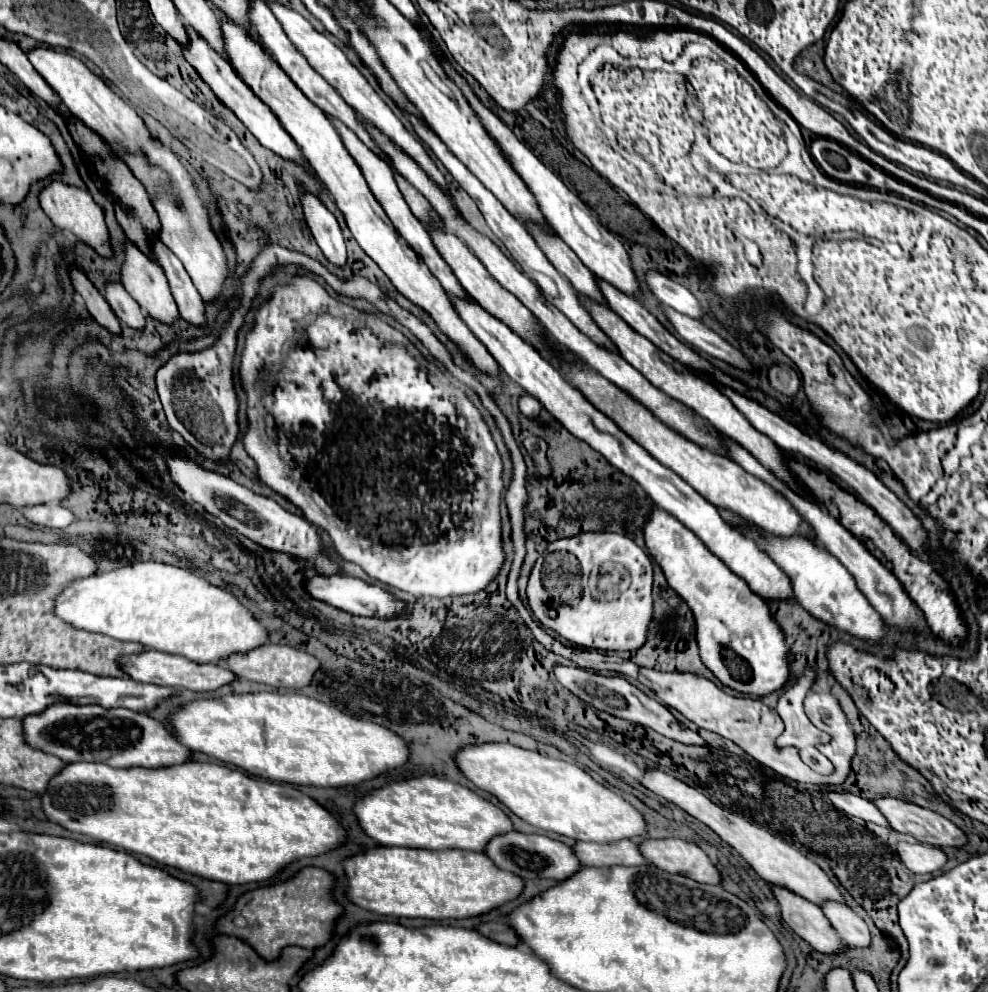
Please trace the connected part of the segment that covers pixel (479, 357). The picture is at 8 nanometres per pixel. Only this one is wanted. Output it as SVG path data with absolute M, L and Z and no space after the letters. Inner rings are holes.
M212 6L212 10L220 22L222 44L224 44L228 64L242 78L242 82L246 82L246 86L274 112L274 116L278 118L282 128L298 144L298 148L302 150L310 168L318 174L320 182L326 186L334 204L342 212L342 216L344 216L352 236L360 244L360 248L384 270L384 274L392 280L392 284L396 286L398 292L402 292L408 300L412 300L414 304L424 308L436 320L440 330L462 346L462 350L468 354L468 358L482 372L496 374L498 372L496 360L474 338L474 334L470 334L470 330L466 328L466 324L462 324L462 320L454 314L454 310L450 310L450 302L446 302L446 294L442 294L440 282L430 274L430 270L426 270L426 266L422 266L422 262L418 262L418 256L410 250L410 246L406 246L406 242L402 242L402 238L398 238L398 232L394 230L394 226L390 226L390 220L386 218L386 214L382 214L382 208L378 206L376 198L370 196L370 190L362 178L362 172L358 170L358 166L354 166L350 154L346 154L344 144L340 142L338 134L334 132L334 128L328 122L328 118L324 116L324 112L318 110L298 90L298 86L294 86L294 82L288 78L288 74L278 66L278 62L274 62L272 54L266 52L254 38L250 38L250 34L242 26L234 24L230 18L226 18L226 14L218 12L216 6Z

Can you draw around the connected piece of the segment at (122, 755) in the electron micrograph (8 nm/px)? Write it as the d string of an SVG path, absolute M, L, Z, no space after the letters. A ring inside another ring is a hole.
M54 702L40 714L22 718L24 740L30 748L58 756L62 762L104 762L114 768L162 768L188 760L188 750L178 746L178 740L166 726L142 712L126 708L102 708L96 704L78 706L70 702Z

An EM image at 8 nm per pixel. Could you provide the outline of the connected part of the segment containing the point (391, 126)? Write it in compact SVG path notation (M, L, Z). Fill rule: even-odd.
M268 2L268 8L270 8L270 12L276 16L276 20L282 24L282 28L284 28L288 40L290 40L290 42L296 46L296 50L308 60L308 64L310 64L314 70L318 70L318 74L320 74L326 82L330 82L330 86L334 86L334 90L336 90L360 116L364 116L366 120L374 122L374 126L378 126L386 136L390 136L392 142L396 142L408 156L412 156L412 158L428 172L428 176L430 176L434 182L438 182L444 190L448 190L448 184L446 184L444 176L442 176L442 174L438 172L438 168L434 166L434 162L432 162L432 158L428 156L424 144L404 126L402 118L380 98L380 94L378 94L378 92L372 88L372 84L362 76L362 72L360 72L356 66L350 64L350 60L346 58L346 54L342 52L342 48L338 48L334 42L330 42L324 34L316 32L316 30L310 26L310 22L308 22L306 18L302 18L300 14L296 14L294 10L290 10L290 8L286 8L286 6L278 4L278 2Z

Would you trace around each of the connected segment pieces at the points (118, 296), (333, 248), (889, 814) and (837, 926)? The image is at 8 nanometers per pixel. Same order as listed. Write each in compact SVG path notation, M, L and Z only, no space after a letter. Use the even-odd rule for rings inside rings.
M106 282L106 286L104 286L104 298L110 304L112 312L118 316L118 320L122 320L124 324L128 324L130 328L136 328L136 330L144 328L142 308L124 290L124 286L120 282Z
M302 186L298 188L300 188L300 204L304 210L306 224L312 236L316 238L320 250L332 264L338 266L346 264L346 246L334 214L314 194L306 192Z
M874 798L870 802L882 812L892 830L910 834L922 844L938 848L944 846L962 848L966 844L966 836L962 834L962 830L932 810L908 804L898 798Z
M824 900L818 906L822 908L830 926L842 938L842 942L846 942L848 946L856 946L856 948L866 948L870 944L870 932L868 932L866 922L846 904Z

